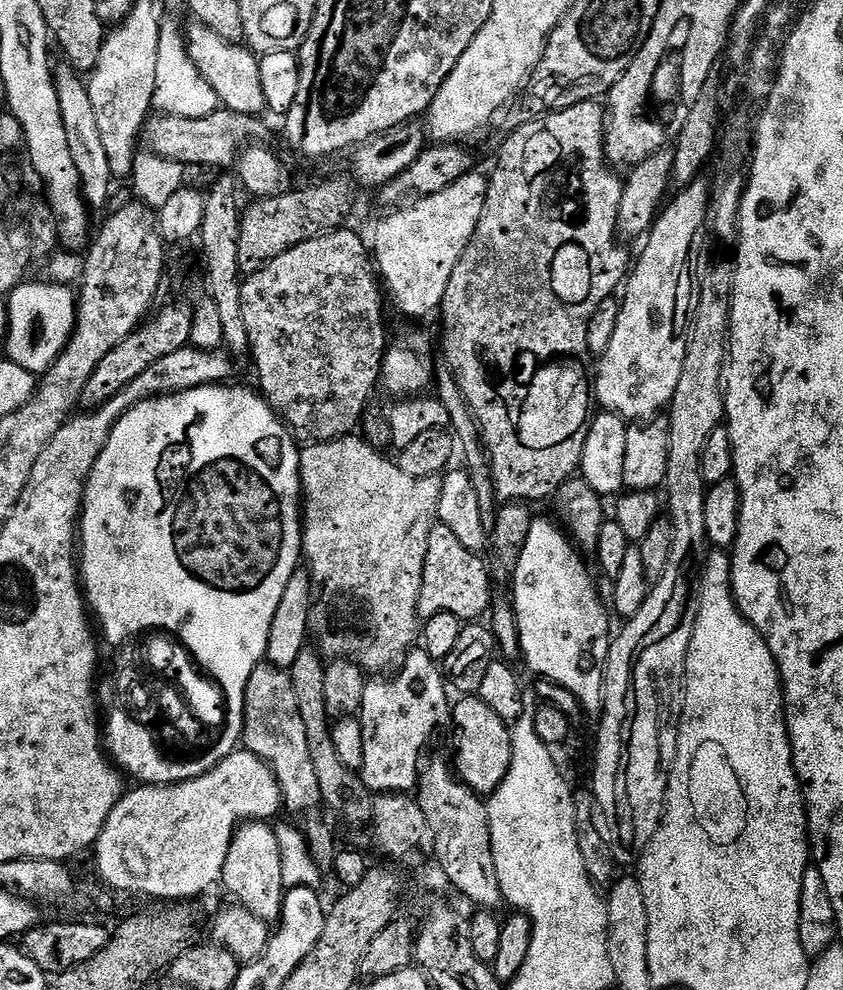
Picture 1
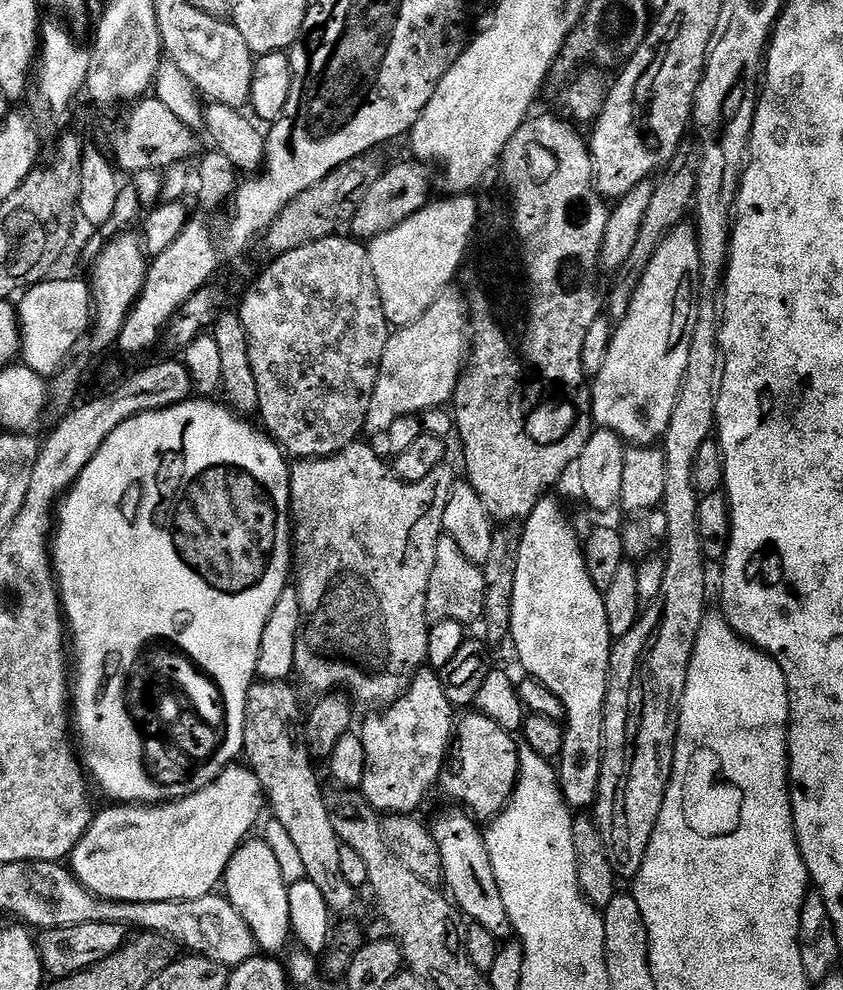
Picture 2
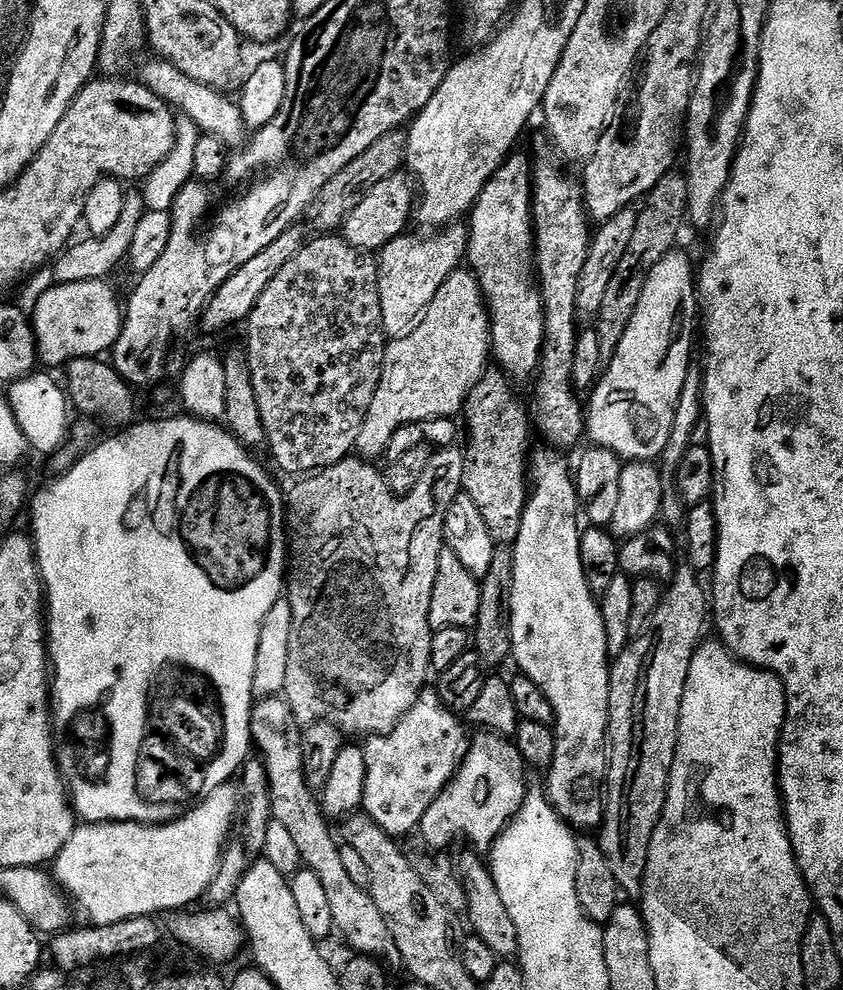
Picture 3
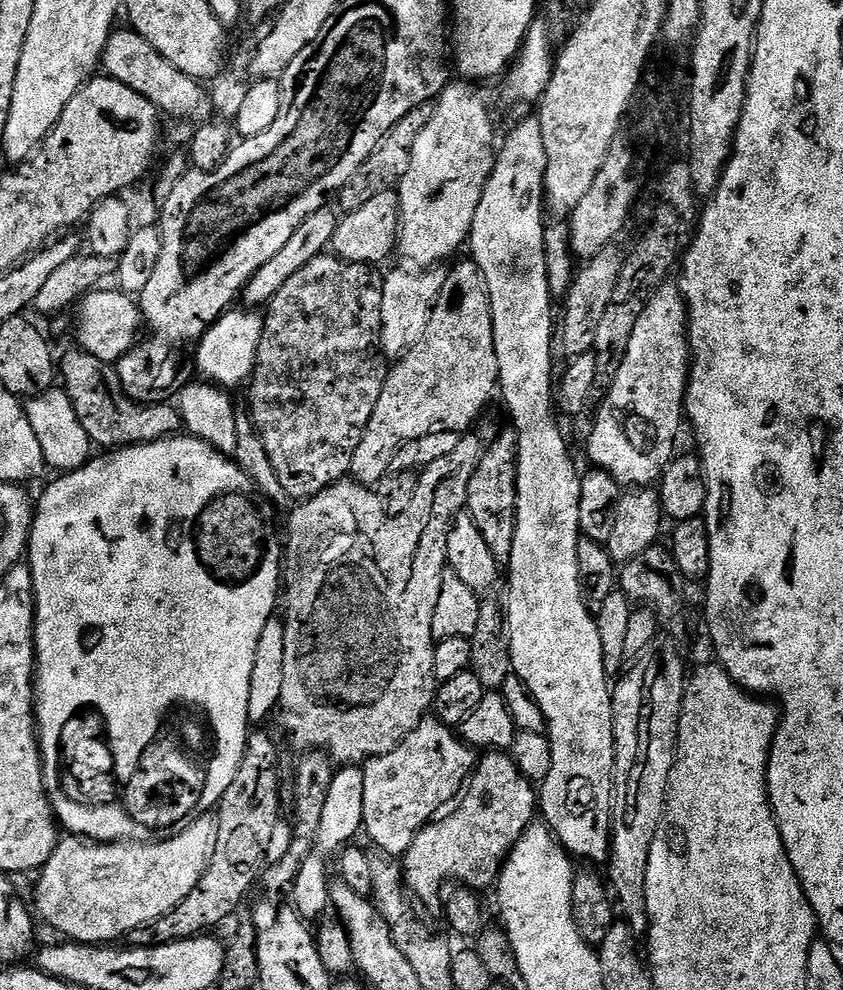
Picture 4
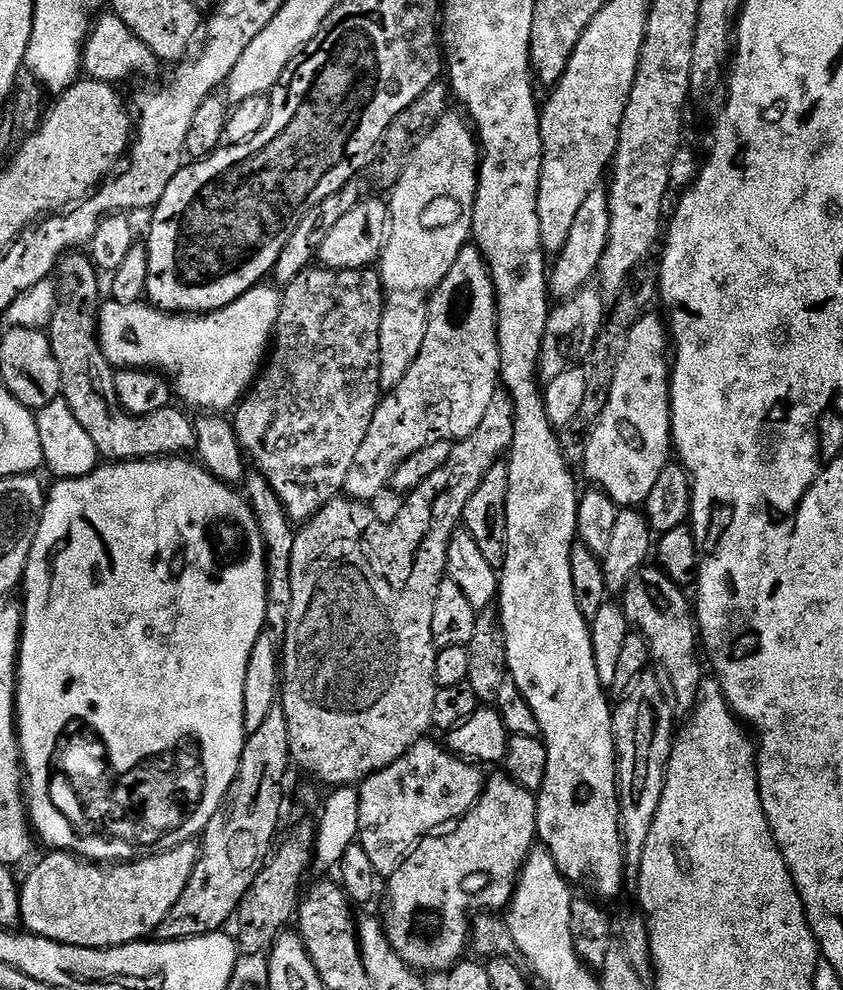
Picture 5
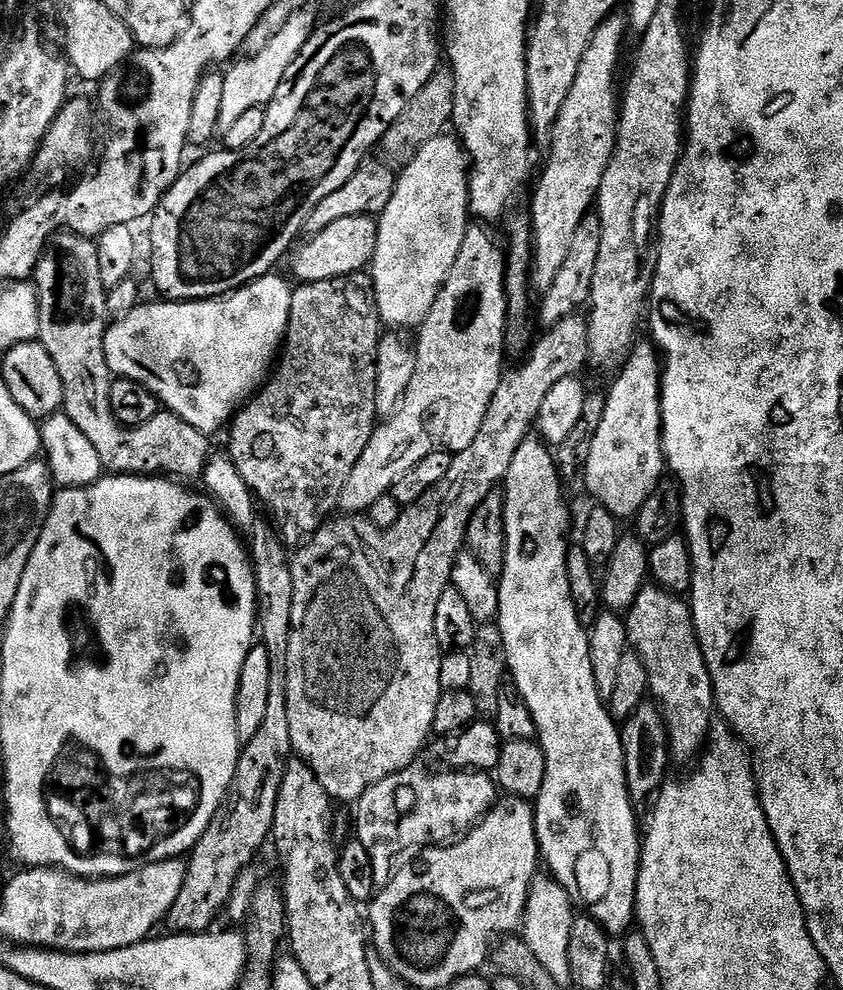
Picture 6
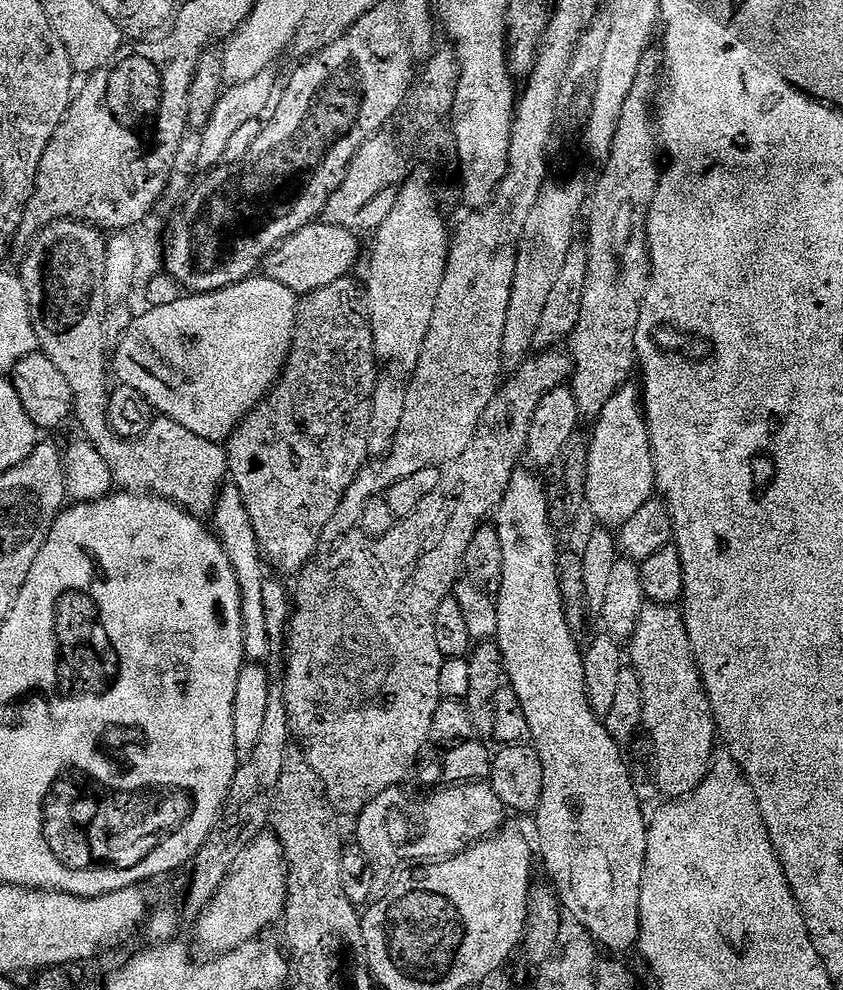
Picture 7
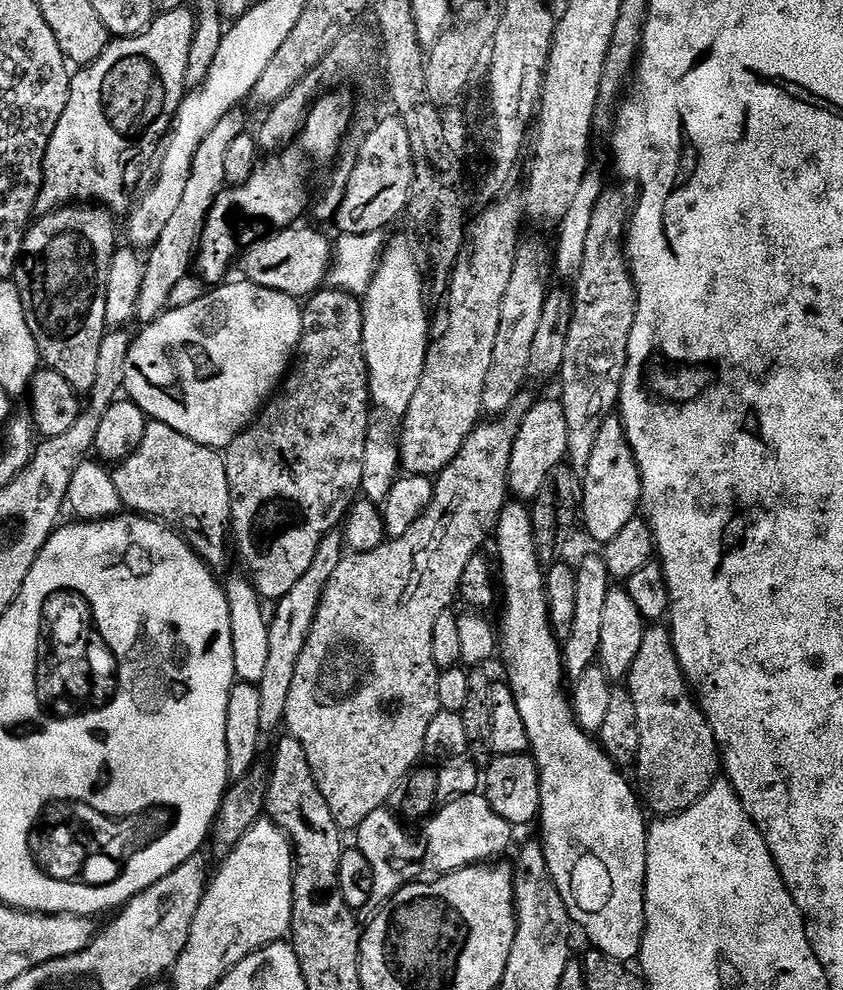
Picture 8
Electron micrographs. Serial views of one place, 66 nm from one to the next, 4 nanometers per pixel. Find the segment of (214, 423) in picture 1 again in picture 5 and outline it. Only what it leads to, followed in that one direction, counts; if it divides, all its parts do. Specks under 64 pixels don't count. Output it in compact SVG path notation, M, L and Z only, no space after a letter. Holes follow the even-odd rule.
M172 454L167 458L149 458L146 460L125 460L123 462L104 462L101 463L94 471L85 476L76 476L73 480L65 480L63 478L55 481L56 485L49 487L46 492L44 501L44 513L40 515L40 525L38 526L38 534L34 538L34 546L30 550L30 558L28 565L24 571L22 581L22 593L24 592L24 600L22 599L22 631L20 633L20 659L16 662L16 735L20 738L20 759L24 770L24 779L26 781L26 807L28 810L28 818L34 829L35 835L47 847L52 850L72 850L75 849L78 833L70 824L64 824L64 820L60 820L60 816L56 816L56 812L52 808L52 800L54 800L54 792L64 792L70 794L72 792L72 814L80 816L82 822L88 824L88 828L83 835L92 846L98 845L98 824L94 824L92 816L90 816L90 808L94 804L110 804L114 818L118 818L120 812L120 834L112 836L112 841L116 842L116 846L110 848L110 862L117 858L130 858L130 840L136 832L136 844L140 844L140 836L146 834L148 842L154 842L154 824L162 824L164 822L172 822L172 825L184 824L184 830L190 832L180 832L180 844L187 844L195 841L197 837L204 831L204 825L210 822L210 818L214 818L214 814L218 810L218 806L224 801L226 790L230 790L230 786L234 782L234 778L238 774L238 766L242 758L242 750L246 733L244 731L244 695L246 694L246 666L250 662L250 650L254 650L254 642L258 642L258 638L265 631L268 615L266 614L266 606L268 605L268 549L265 548L262 530L259 528L259 522L255 516L248 497L243 491L237 490L233 485L225 484L224 481L216 479L203 464L195 459L185 458L180 454ZM200 786L202 792L206 792L206 807L202 812L202 822L174 822L170 818L178 816L180 808L180 816L182 816L182 804L188 804L192 800L196 800L200 796Z

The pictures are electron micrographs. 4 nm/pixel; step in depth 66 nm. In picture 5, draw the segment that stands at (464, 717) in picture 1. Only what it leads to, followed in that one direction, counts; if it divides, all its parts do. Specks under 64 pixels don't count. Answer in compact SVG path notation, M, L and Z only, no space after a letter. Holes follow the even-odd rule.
M496 770L496 772L487 777L484 782L484 793L480 795L475 806L467 812L466 815L460 817L458 823L451 829L453 830L449 836L440 836L444 834L433 834L424 837L407 856L401 860L396 872L393 876L387 877L386 880L386 901L388 905L382 911L382 923L384 933L390 938L390 944L394 946L394 950L400 958L411 968L415 968L421 974L429 974L428 972L447 973L448 969L460 963L466 956L466 945L470 940L470 917L473 915L472 908L475 910L501 910L507 909L512 902L512 895L516 892L516 885L520 878L520 871L524 868L524 863L528 861L528 855L532 853L532 849L538 840L536 831L536 801L537 797L529 792L527 788L523 788L521 784L512 776L509 776L507 771Z

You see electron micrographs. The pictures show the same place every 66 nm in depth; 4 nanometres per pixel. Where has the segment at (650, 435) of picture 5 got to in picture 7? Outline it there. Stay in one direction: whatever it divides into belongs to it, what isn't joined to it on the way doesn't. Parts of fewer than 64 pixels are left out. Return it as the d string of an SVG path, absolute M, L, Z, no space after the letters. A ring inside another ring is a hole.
M625 386L606 402L602 414L595 421L596 429L590 432L588 446L588 473L586 474L586 508L597 516L599 523L604 526L619 526L635 514L641 506L653 499L656 487L656 463L652 453L652 439L648 433L648 418L642 396L632 386Z

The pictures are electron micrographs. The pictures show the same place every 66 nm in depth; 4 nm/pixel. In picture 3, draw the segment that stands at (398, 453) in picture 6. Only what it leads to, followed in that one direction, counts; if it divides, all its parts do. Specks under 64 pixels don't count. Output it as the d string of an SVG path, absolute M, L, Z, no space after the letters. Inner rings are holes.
M468 270L452 272L450 278L442 282L438 294L434 294L434 302L430 302L427 312L420 317L420 325L406 338L391 341L385 347L378 390L374 390L374 402L370 402L370 410L366 410L366 422L362 422L362 430L358 430L355 451L363 459L376 462L379 456L381 459L387 453L390 438L394 438L399 428L423 420L437 420L443 416L459 417L468 395L485 372L489 371L491 351L492 329L480 281Z

